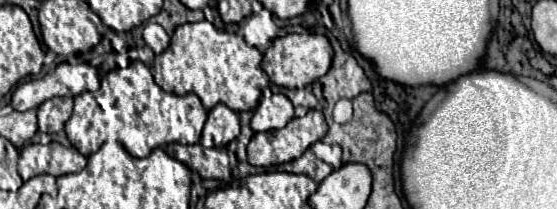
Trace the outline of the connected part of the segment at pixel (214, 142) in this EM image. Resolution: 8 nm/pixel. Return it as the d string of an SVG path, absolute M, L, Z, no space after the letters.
M217 105L209 111L199 143L205 148L225 147L239 137L239 115L227 105Z

